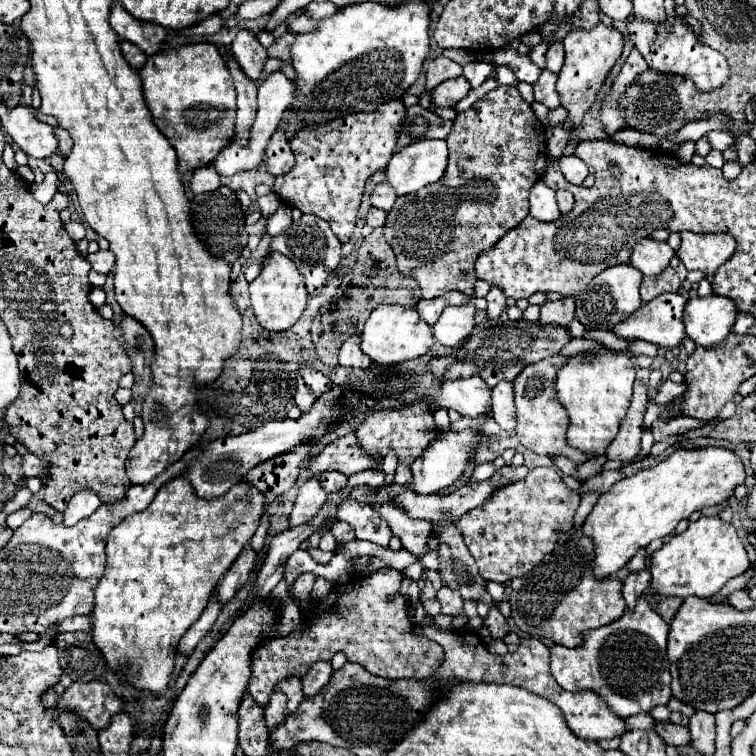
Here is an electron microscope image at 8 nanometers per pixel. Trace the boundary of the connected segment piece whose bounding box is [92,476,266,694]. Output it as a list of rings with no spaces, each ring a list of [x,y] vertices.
[[[178,476],[166,482],[152,504],[138,514],[130,514],[108,534],[106,544],[106,570],[96,586],[96,606],[92,610],[92,636],[96,646],[102,650],[106,662],[112,668],[128,668],[126,674],[132,676],[132,684],[140,690],[150,690],[164,694],[174,670],[176,644],[190,628],[194,620],[200,618],[206,608],[210,594],[222,580],[224,572],[242,552],[242,546],[252,538],[264,510],[264,494],[250,482],[240,480],[220,498],[200,498],[196,496],[190,480]]]

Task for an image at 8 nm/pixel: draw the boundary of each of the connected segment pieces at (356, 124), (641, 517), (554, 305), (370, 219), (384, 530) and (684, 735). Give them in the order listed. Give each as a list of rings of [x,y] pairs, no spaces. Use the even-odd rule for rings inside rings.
[[[398,98],[380,105],[374,112],[354,112],[326,124],[314,124],[314,128],[302,128],[290,142],[296,164],[290,172],[276,178],[276,194],[304,214],[328,220],[338,240],[348,242],[356,226],[364,184],[374,172],[384,170],[394,154],[402,116],[406,116],[406,106]]]
[[[680,446],[656,466],[638,470],[634,476],[616,482],[598,498],[594,510],[586,516],[582,526],[582,534],[590,536],[596,544],[596,578],[612,576],[636,554],[638,548],[674,532],[678,522],[688,518],[692,512],[728,500],[734,494],[734,488],[744,484],[744,480],[744,464],[734,450],[720,446]]]
[[[564,296],[564,298],[554,300],[554,302],[548,300],[540,308],[540,322],[568,326],[574,320],[574,306],[576,306],[576,302],[572,296]]]
[[[370,208],[368,210],[368,216],[366,216],[366,224],[368,226],[372,226],[372,228],[384,226],[384,220],[386,220],[386,212],[384,210],[378,210],[378,208]]]
[[[350,498],[338,506],[338,520],[344,520],[350,526],[354,526],[356,538],[360,540],[370,540],[380,546],[388,546],[392,538],[392,532],[386,520],[382,520],[370,506],[366,504],[362,506]]]
[[[660,722],[656,726],[656,732],[664,738],[666,744],[672,744],[676,748],[684,748],[690,746],[690,732],[686,726],[678,726],[672,722]]]

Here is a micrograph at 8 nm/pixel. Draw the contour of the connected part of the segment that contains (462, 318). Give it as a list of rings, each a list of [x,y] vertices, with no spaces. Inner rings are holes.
[[[446,306],[434,324],[434,338],[444,346],[458,346],[474,330],[474,306]]]

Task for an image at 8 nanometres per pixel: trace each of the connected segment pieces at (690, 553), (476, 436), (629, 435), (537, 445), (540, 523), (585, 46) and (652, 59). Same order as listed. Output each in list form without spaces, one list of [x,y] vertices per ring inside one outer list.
[[[702,516],[696,522],[690,522],[686,532],[674,536],[668,544],[658,548],[652,554],[650,574],[652,582],[646,594],[646,600],[650,604],[658,604],[660,598],[688,598],[688,596],[700,596],[710,598],[720,592],[720,588],[734,576],[748,570],[750,560],[746,554],[746,548],[736,532],[736,528],[728,522],[722,522],[720,518],[706,518]]]
[[[466,428],[466,430],[446,430],[440,432],[438,438],[434,440],[434,444],[430,444],[430,448],[426,448],[426,452],[422,452],[422,456],[418,456],[418,460],[414,460],[412,464],[412,484],[414,484],[414,492],[418,494],[436,494],[438,490],[452,486],[464,472],[466,464],[470,462],[472,454],[478,448],[490,446],[492,444],[492,436],[484,434],[480,430],[474,428]]]
[[[636,382],[628,416],[624,418],[618,436],[614,438],[614,442],[610,444],[610,448],[606,452],[606,456],[610,460],[620,460],[620,462],[628,464],[640,452],[640,426],[642,426],[642,418],[644,418],[646,406],[648,406],[646,394],[648,394],[648,388],[640,382]]]
[[[556,354],[552,358],[528,364],[514,380],[514,394],[516,394],[516,436],[520,440],[520,444],[536,454],[564,454],[570,460],[574,460],[574,464],[580,464],[584,460],[588,460],[588,456],[584,456],[578,450],[572,450],[566,444],[566,426],[568,426],[568,416],[566,416],[566,408],[562,408],[562,404],[558,404],[556,398],[556,376],[558,370],[562,368],[562,364],[566,364],[570,358]]]
[[[534,468],[522,482],[508,484],[492,498],[466,512],[458,520],[464,542],[474,556],[484,580],[506,582],[530,572],[556,546],[558,532],[568,532],[574,524],[580,496],[566,488],[554,468]]]
[[[600,22],[590,30],[582,30],[582,28],[570,30],[564,36],[562,44],[566,48],[566,60],[564,60],[564,66],[562,66],[562,70],[558,74],[556,90],[560,94],[560,98],[562,98],[562,106],[568,108],[570,116],[564,120],[562,126],[552,130],[552,136],[546,136],[546,148],[548,148],[550,156],[562,156],[562,152],[564,152],[564,148],[568,144],[568,130],[566,128],[576,128],[582,122],[582,116],[586,114],[586,110],[596,100],[596,92],[600,90],[600,84],[604,82],[606,74],[610,72],[610,68],[620,58],[624,38],[622,38],[618,28],[606,26],[606,24]]]
[[[676,16],[676,20],[666,18],[664,24],[658,24],[656,38],[652,42],[648,42],[648,50],[642,50],[642,56],[646,58],[650,68],[664,72],[664,74],[680,74],[682,78],[692,80],[702,92],[708,92],[708,90],[722,86],[730,76],[726,58],[720,52],[712,50],[710,46],[700,44],[696,40],[694,32],[688,30],[682,16]]]

